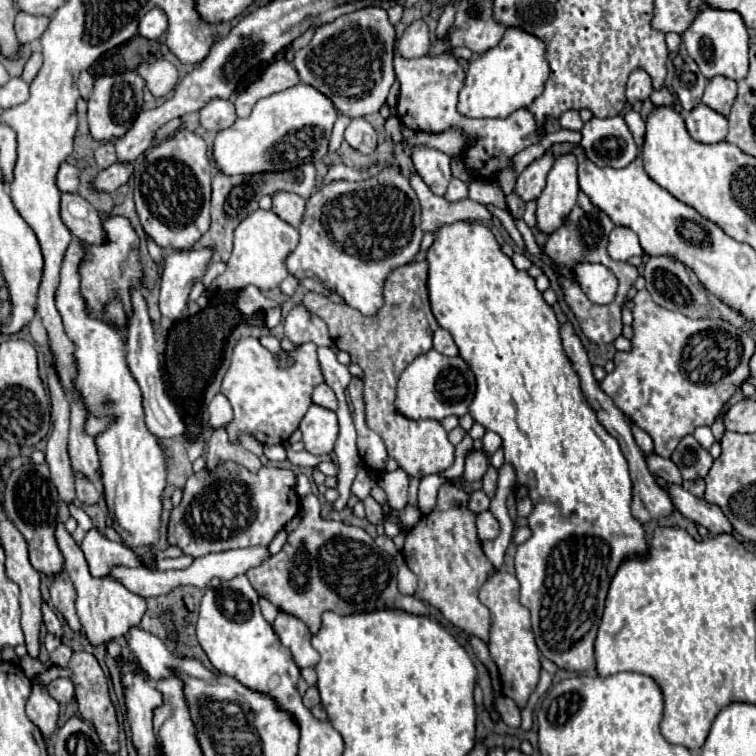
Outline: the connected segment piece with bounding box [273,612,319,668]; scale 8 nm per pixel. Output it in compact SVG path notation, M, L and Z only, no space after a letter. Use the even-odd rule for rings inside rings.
M279 612L279 616L273 622L273 628L275 628L281 644L293 652L295 664L299 668L307 668L307 666L315 668L317 666L319 654L311 646L311 632L299 618Z

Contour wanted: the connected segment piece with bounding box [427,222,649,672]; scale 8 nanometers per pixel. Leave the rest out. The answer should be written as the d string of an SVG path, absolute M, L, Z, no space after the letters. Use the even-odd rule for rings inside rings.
M455 222L449 226L443 226L437 230L437 238L433 242L433 246L429 248L427 254L427 262L429 262L429 280L427 280L427 288L429 288L429 300L431 300L431 308L433 314L439 322L441 328L449 330L461 358L469 364L469 368L475 374L477 380L477 392L475 398L469 406L469 414L473 416L475 422L479 422L481 426L485 426L487 430L493 430L501 436L503 440L503 454L505 454L505 462L513 466L515 476L517 476L517 484L525 486L529 492L529 498L533 502L533 512L527 516L527 524L531 528L531 538L527 542L523 542L521 546L517 546L517 554L515 554L515 576L521 584L521 598L519 602L529 608L531 612L531 626L533 626L533 634L535 634L535 642L537 648L541 650L541 654L549 660L553 660L559 668L569 670L569 672L587 672L591 668L595 668L595 658L593 658L593 642L595 642L595 634L603 616L603 606L605 606L605 596L609 590L609 584L617 572L617 568L623 564L623 560L627 558L645 558L649 552L649 542L645 536L645 528L643 524L631 514L631 498L633 498L633 484L629 478L629 470L627 470L627 460L619 448L619 442L599 424L595 412L589 408L581 388L579 388L579 376L577 372L571 368L569 358L565 356L565 350L561 346L561 338L559 338L559 322L555 318L553 308L543 300L541 292L535 288L535 280L527 274L521 272L513 266L511 258L507 258L501 250L499 244L495 240L495 236L491 234L491 230L487 226L481 224L469 224L469 222Z

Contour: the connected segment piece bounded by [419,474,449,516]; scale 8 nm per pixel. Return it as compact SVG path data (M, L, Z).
M425 476L419 484L419 510L421 514L425 516L427 512L433 512L435 510L435 504L437 504L437 490L449 482L449 478L443 478L443 476Z

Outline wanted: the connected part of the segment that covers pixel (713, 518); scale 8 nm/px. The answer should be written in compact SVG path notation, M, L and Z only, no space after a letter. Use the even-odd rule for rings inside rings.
M667 484L667 494L673 502L673 506L691 522L705 526L711 534L731 534L733 528L729 524L729 520L725 518L725 514L715 506L709 504L701 498L695 498L693 494L689 494L685 488L677 486L677 484Z

